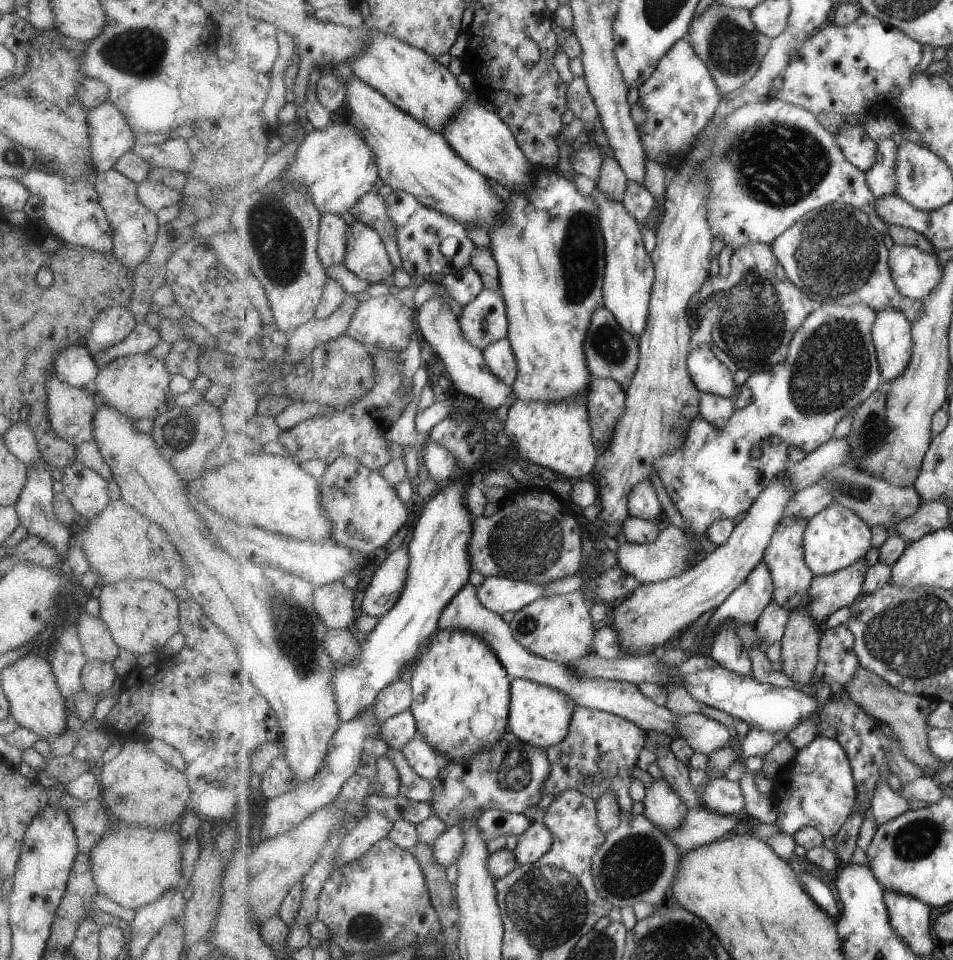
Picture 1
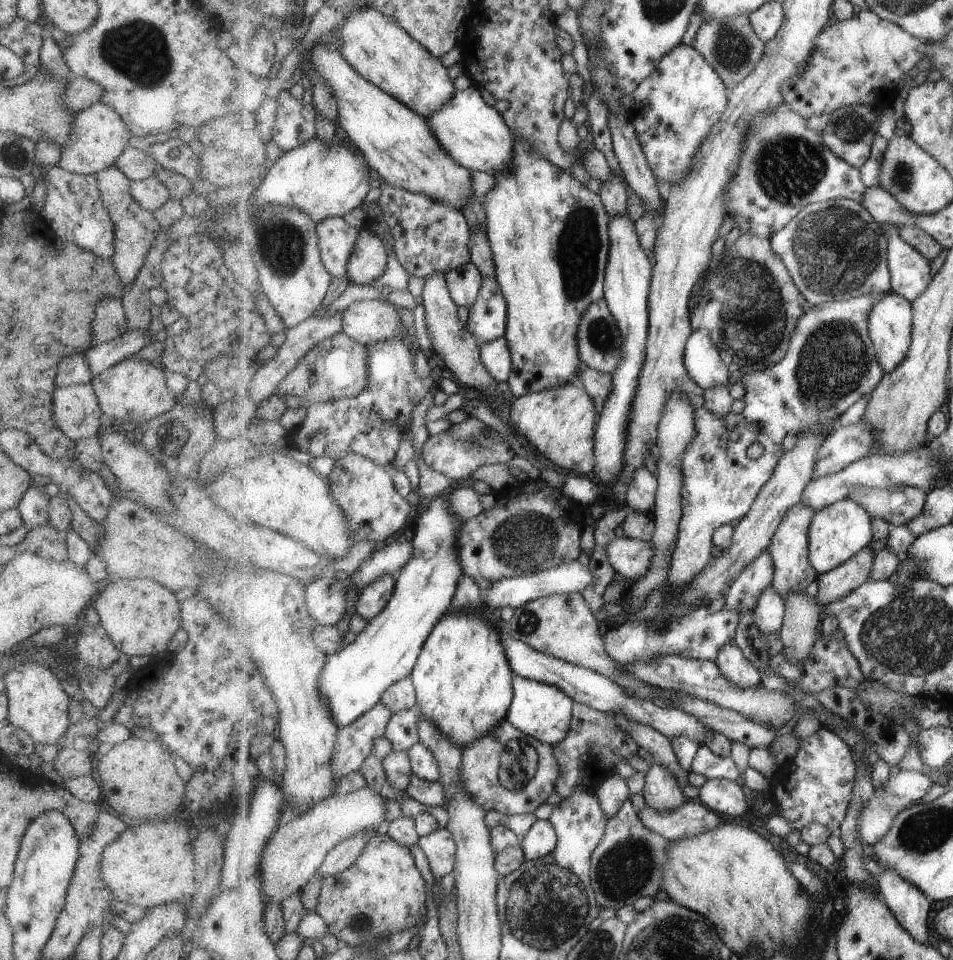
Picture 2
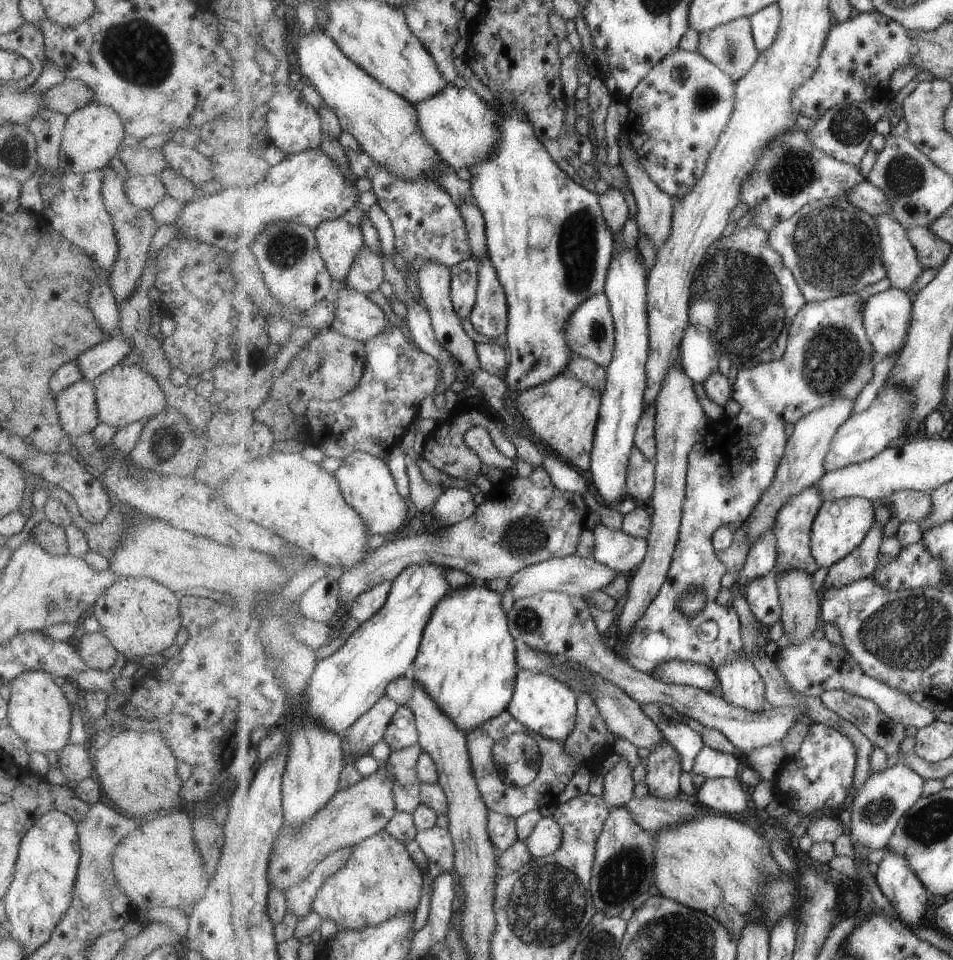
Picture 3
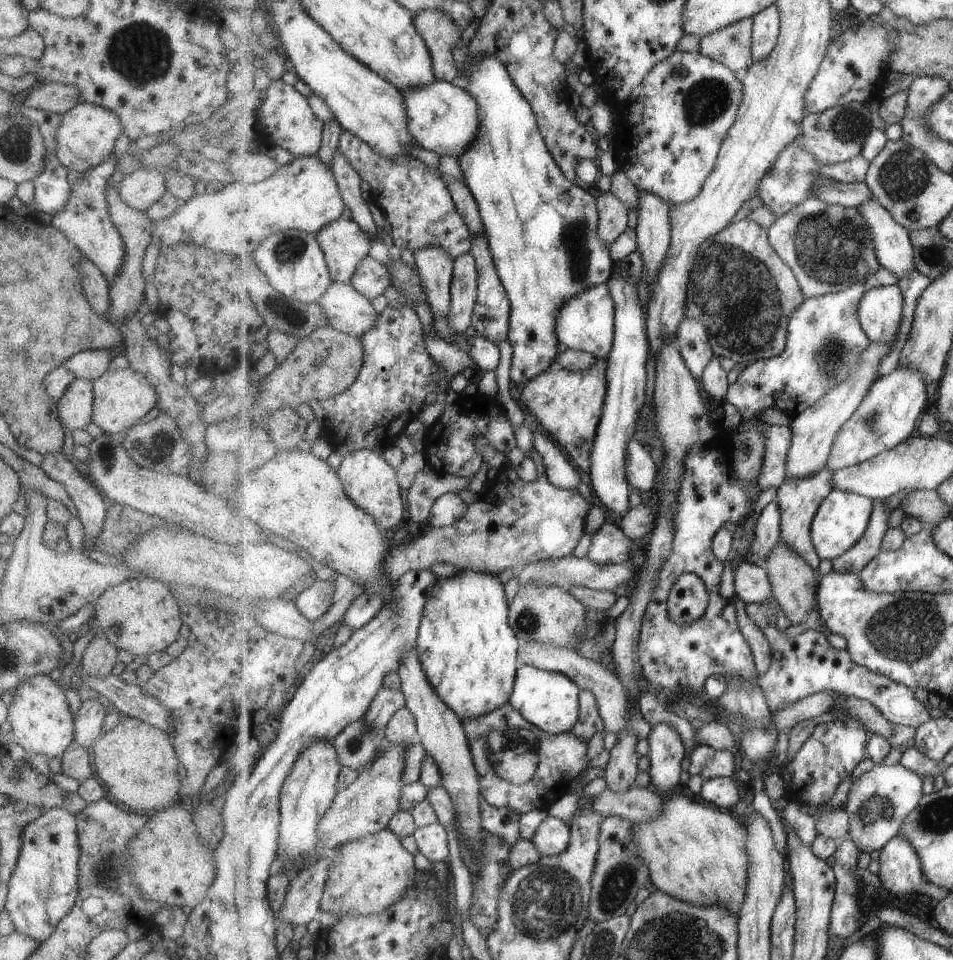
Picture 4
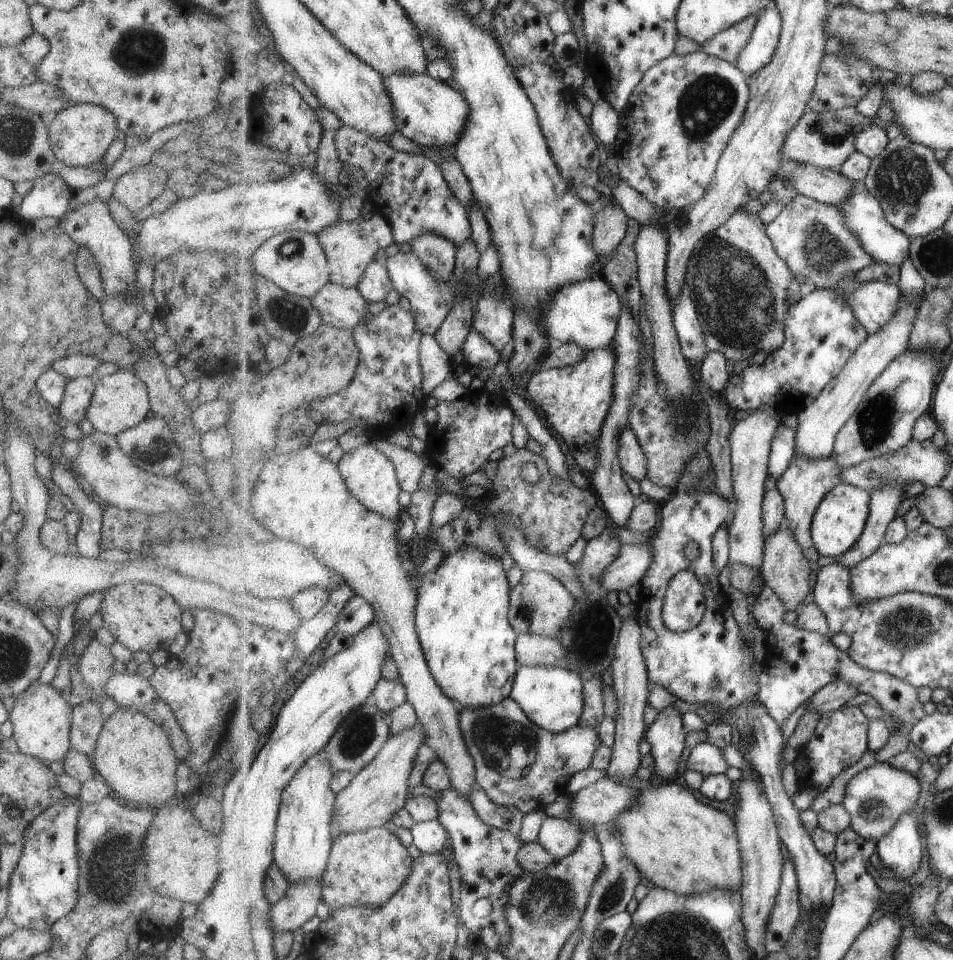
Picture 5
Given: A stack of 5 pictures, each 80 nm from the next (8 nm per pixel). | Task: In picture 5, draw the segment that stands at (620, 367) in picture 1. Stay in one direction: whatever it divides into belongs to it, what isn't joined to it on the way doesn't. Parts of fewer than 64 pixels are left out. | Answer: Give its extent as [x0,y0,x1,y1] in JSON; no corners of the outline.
[540,276,624,351]

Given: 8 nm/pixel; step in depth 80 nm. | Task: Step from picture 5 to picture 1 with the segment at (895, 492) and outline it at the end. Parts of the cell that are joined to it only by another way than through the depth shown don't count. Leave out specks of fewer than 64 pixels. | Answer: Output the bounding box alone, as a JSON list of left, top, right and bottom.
[805,558,868,629]

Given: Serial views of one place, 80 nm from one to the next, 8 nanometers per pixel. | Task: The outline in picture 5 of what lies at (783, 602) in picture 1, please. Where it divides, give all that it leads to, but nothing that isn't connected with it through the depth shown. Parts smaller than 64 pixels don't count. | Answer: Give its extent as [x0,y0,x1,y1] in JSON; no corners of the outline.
[777,454,844,566]

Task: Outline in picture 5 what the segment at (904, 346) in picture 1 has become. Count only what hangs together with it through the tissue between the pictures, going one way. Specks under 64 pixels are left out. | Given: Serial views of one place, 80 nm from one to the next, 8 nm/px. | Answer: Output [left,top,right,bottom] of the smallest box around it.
[834,274,903,334]

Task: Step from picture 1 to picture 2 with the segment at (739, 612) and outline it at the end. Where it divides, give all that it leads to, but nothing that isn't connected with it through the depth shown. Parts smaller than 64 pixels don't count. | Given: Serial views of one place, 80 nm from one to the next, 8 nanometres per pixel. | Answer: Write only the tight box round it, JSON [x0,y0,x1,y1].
[723,548,774,613]

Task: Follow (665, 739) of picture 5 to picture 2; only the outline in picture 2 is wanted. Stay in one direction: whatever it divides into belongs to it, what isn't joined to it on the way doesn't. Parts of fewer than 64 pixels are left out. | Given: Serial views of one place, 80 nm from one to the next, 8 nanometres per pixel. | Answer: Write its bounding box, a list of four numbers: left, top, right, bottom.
[643,759,687,813]

